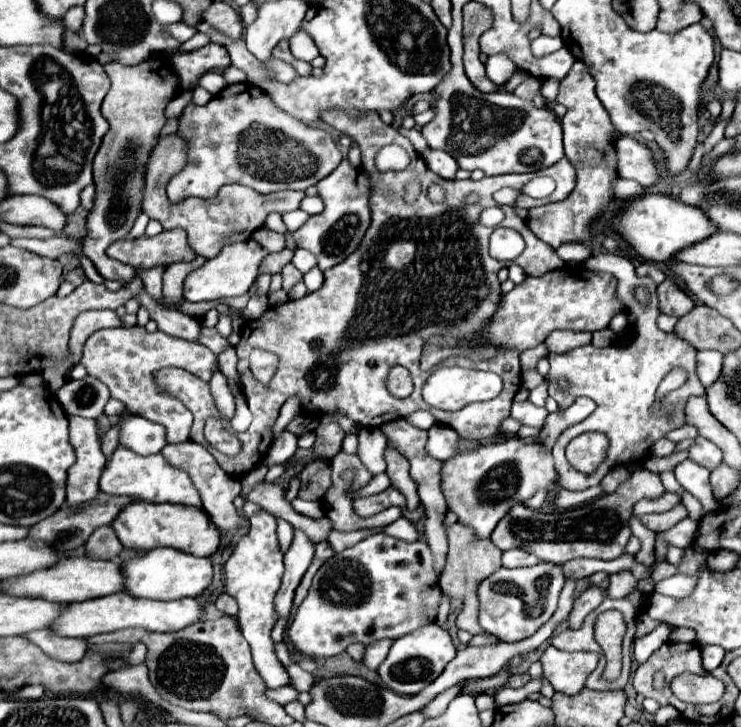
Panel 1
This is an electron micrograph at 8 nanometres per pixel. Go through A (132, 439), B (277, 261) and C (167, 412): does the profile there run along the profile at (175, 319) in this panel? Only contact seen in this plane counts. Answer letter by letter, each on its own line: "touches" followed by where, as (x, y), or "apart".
A: apart
B: apart
C: touches (176, 336)

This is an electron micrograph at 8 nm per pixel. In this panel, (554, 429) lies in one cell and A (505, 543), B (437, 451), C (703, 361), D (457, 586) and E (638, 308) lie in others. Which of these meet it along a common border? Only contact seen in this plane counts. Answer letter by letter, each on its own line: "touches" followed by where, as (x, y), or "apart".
A: touches (505, 515)
B: touches (458, 448)
C: apart
D: touches (472, 531)
E: touches (568, 428)

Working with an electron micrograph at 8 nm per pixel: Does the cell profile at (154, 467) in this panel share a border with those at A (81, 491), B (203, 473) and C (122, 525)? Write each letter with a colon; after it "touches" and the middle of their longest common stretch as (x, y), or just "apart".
A: touches (100, 475)
B: touches (187, 474)
C: touches (168, 502)

